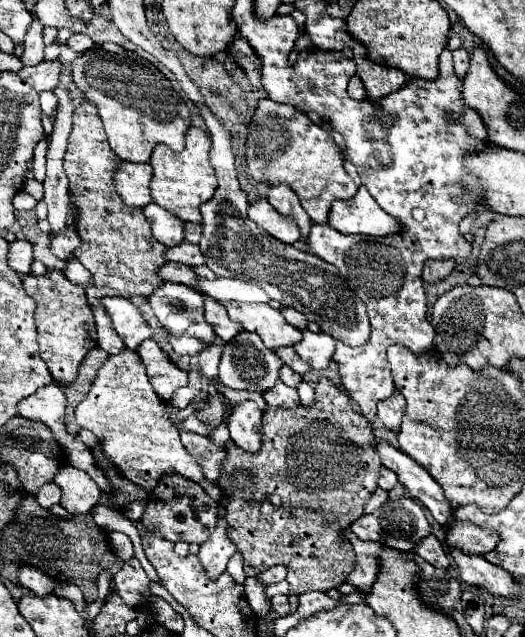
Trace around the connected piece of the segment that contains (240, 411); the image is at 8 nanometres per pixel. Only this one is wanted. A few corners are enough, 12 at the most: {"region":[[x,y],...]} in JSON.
{"region":[[253,401],[229,417],[233,443],[253,455],[261,449],[261,415]]}

